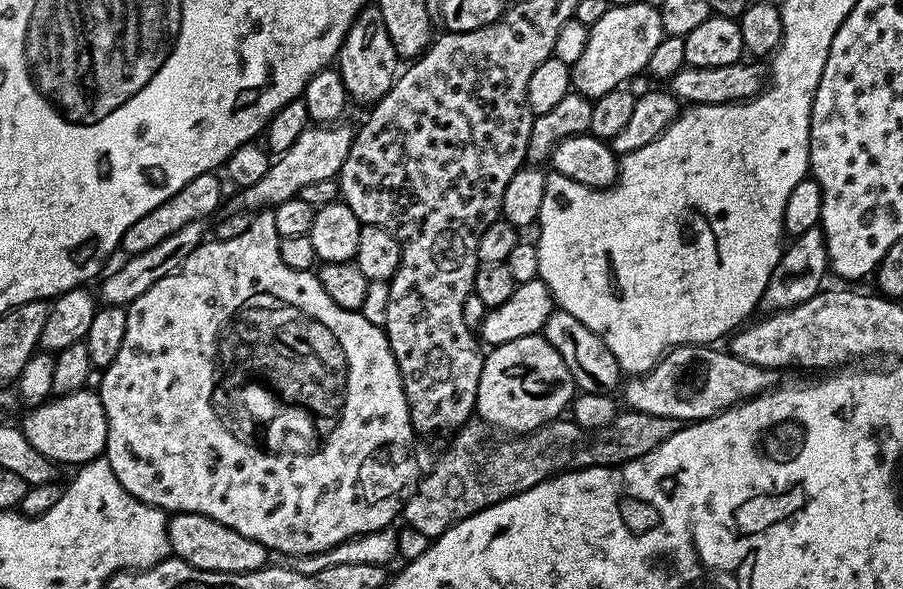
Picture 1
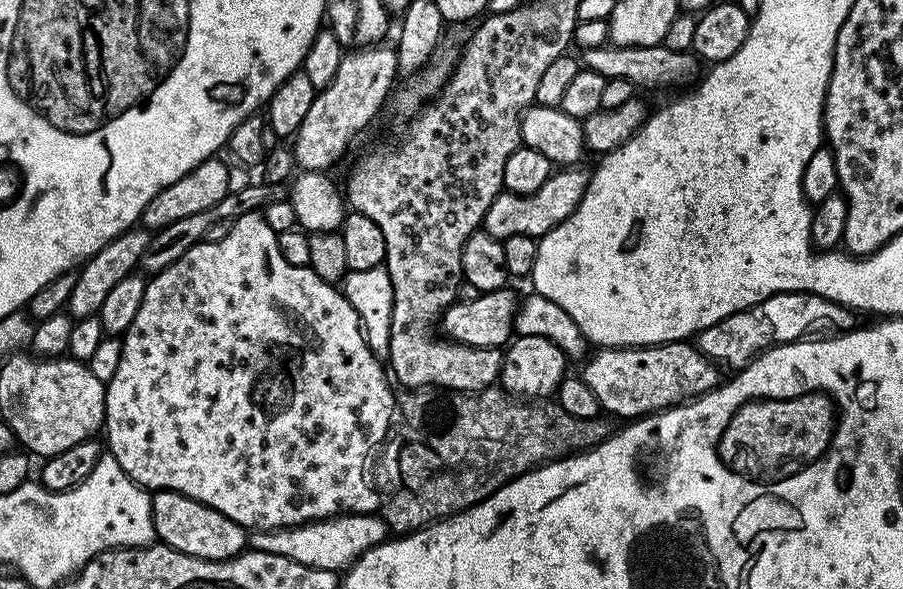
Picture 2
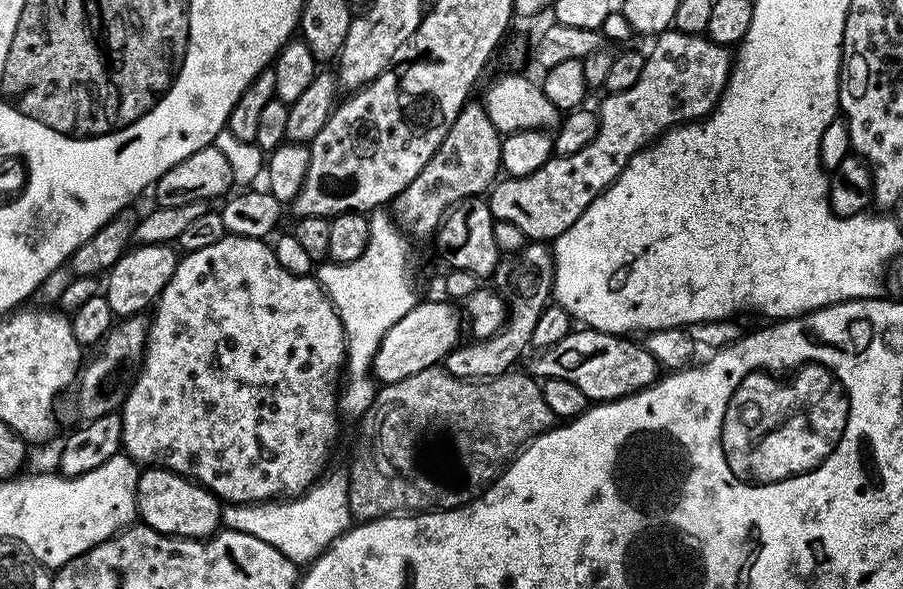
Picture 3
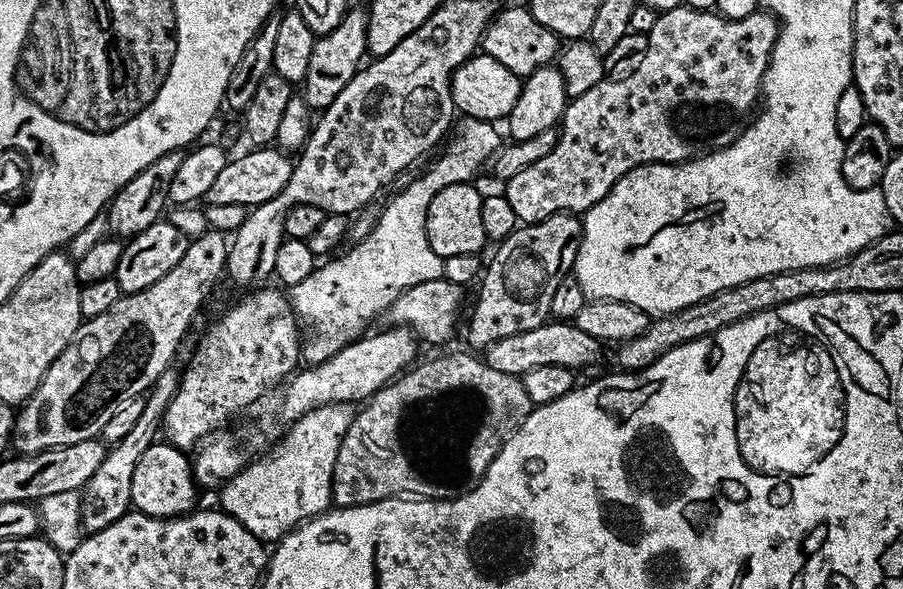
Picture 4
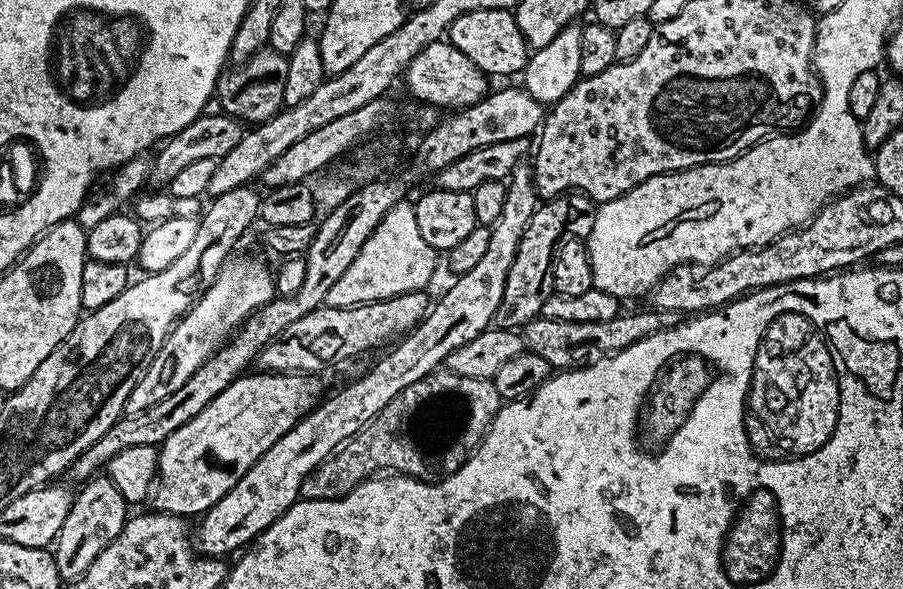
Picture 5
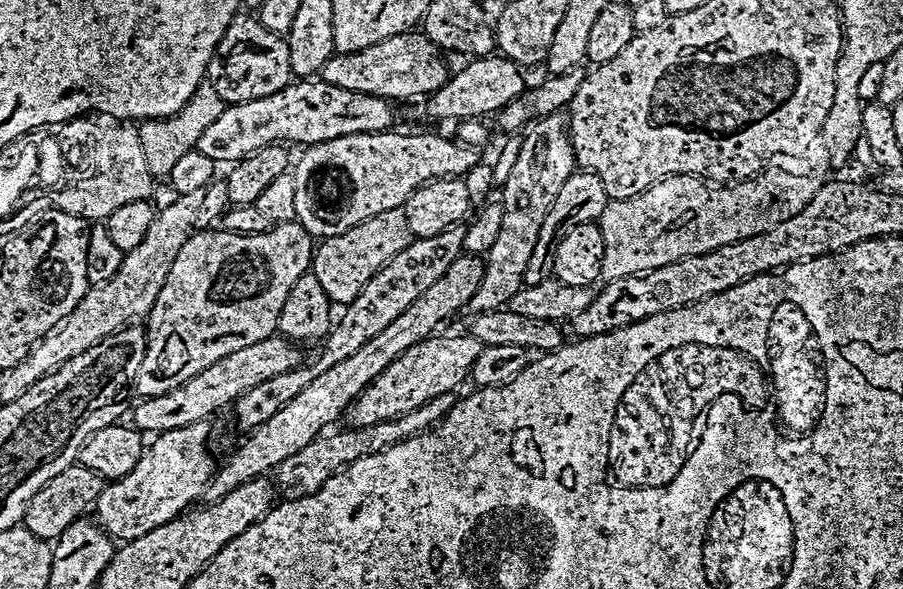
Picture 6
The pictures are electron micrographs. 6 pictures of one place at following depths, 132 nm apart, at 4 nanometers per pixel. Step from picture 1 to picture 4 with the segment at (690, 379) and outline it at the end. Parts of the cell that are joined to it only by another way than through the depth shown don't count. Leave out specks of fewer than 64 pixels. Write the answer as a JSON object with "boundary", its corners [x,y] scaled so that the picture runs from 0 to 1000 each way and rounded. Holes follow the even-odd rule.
{"boundary":[[[604,547],[591,560],[583,560],[578,567],[569,567],[565,574],[556,574],[538,594],[538,615],[547,628],[554,628],[556,635],[579,640],[580,633],[591,628],[596,621],[625,621],[635,628],[651,625],[664,604],[666,579],[653,574],[653,567],[645,567],[645,560],[638,557],[633,547]]]}

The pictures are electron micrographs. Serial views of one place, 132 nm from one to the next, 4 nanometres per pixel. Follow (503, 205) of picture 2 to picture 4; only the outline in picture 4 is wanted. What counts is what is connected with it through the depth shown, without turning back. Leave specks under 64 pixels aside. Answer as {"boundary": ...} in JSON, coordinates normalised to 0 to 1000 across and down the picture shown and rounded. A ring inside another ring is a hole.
{"boundary":[[[761,10],[743,14],[741,20],[730,22],[724,37],[724,51],[720,51],[715,58],[718,83],[715,98],[711,98],[711,112],[707,112],[707,119],[702,119],[702,126],[698,126],[698,132],[689,132],[689,139],[680,139],[671,132],[667,139],[662,139],[662,146],[649,153],[649,160],[632,165],[622,199],[625,226],[622,222],[619,226],[614,255],[609,255],[609,261],[605,261],[605,268],[591,275],[591,282],[583,282],[576,294],[569,295],[569,302],[565,302],[557,314],[556,331],[565,343],[573,375],[577,382],[584,384],[616,367],[619,360],[646,363],[662,343],[667,343],[667,336],[671,336],[673,324],[698,289],[709,285],[713,278],[756,278],[760,272],[770,272],[776,261],[794,258],[796,251],[808,248],[824,222],[826,205],[834,195],[835,185],[843,168],[850,100],[855,97],[863,56],[859,29],[849,17],[839,17],[821,34],[806,34],[792,19],[774,20]]]}

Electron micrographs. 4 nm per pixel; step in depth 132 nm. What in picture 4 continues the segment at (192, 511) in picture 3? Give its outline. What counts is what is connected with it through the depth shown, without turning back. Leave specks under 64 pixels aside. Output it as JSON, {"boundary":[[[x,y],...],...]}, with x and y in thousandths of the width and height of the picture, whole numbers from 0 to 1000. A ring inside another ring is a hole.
{"boundary":[[[174,750],[157,771],[153,791],[148,791],[148,820],[144,823],[146,862],[164,876],[189,879],[207,876],[218,861],[219,823],[215,806],[215,788],[200,762],[185,750]]]}

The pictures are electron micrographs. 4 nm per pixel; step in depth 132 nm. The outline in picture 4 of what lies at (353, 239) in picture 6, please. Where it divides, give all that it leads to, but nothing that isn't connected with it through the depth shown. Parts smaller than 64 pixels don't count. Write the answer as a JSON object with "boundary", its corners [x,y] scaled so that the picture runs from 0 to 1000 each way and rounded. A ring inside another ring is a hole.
{"boundary":[[[518,200],[513,207],[509,226],[495,239],[496,258],[489,260],[467,299],[450,314],[426,353],[420,355],[416,380],[406,402],[391,413],[388,428],[382,426],[375,438],[355,447],[346,467],[322,491],[327,535],[338,552],[346,550],[355,577],[355,584],[336,586],[338,613],[364,611],[378,591],[404,569],[406,557],[403,555],[415,537],[424,538],[454,486],[491,470],[492,436],[481,431],[472,390],[476,343],[481,343],[485,323],[527,302],[523,299],[529,297],[535,285],[537,290],[556,250],[554,224],[549,219],[553,216],[546,205]]]}

